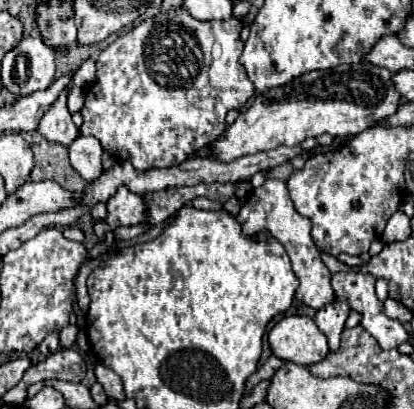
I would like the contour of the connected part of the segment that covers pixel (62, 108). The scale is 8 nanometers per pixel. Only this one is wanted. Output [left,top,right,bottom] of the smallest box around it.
[37,86,79,146]

